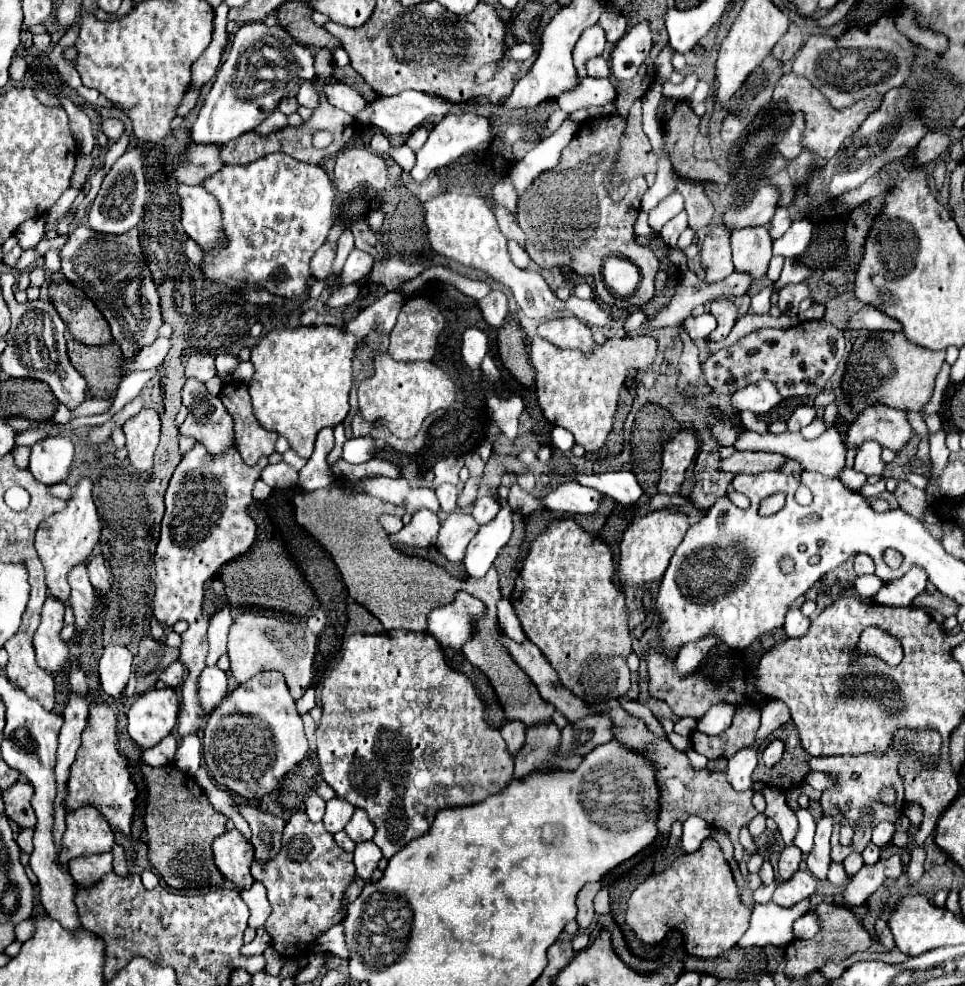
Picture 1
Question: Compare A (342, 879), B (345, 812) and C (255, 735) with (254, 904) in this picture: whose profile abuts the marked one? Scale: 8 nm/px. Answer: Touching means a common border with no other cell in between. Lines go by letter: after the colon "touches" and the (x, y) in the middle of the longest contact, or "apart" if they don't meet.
A: touches (267, 899)
B: apart
C: apart

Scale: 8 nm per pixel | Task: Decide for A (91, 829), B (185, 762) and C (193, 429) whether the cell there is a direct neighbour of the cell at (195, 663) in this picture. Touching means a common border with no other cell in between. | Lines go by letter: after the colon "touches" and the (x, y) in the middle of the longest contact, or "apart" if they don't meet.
A: apart
B: touches (188, 733)
C: touches (214, 455)

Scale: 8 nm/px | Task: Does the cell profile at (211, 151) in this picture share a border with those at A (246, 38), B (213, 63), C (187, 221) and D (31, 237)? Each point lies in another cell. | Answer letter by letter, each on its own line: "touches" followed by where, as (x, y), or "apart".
A: touches (206, 144)
B: apart
C: touches (187, 184)
D: apart

